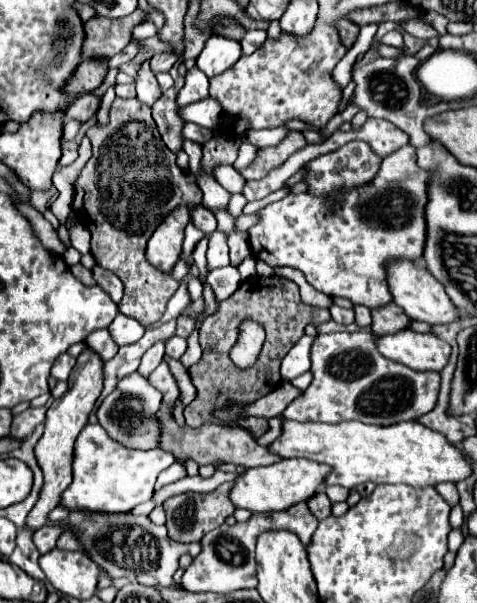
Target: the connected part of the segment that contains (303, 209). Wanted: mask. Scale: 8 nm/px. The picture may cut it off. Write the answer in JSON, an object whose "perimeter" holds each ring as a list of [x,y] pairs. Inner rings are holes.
{"perimeter":[[[405,144],[403,148],[389,154],[375,180],[363,188],[355,188],[343,194],[339,208],[327,204],[325,198],[315,198],[309,192],[287,194],[283,200],[273,202],[259,210],[261,220],[257,226],[249,228],[249,244],[255,258],[265,260],[269,266],[291,266],[305,274],[305,280],[325,292],[327,296],[343,296],[353,304],[363,304],[367,308],[377,308],[391,302],[391,292],[385,284],[385,260],[389,258],[409,258],[419,260],[423,254],[425,240],[425,220],[423,204],[427,204],[427,172],[417,166],[415,146]],[[387,166],[401,166],[401,172],[387,170]]]}

